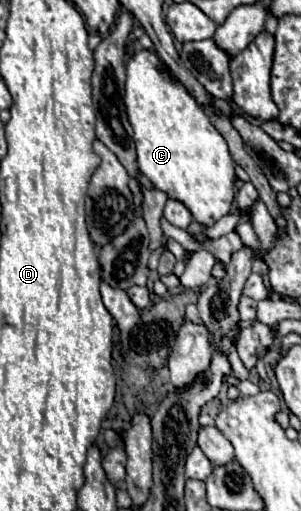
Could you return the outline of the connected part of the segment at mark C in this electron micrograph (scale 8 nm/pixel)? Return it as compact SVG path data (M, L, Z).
M136 51L126 65L126 113L134 129L136 163L140 173L154 189L164 191L188 207L192 219L212 227L220 217L230 213L234 201L234 159L226 139L216 131L196 99L158 69L158 55Z

